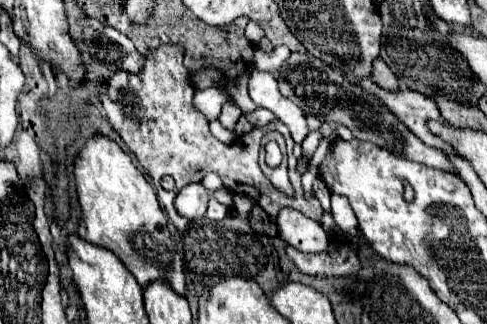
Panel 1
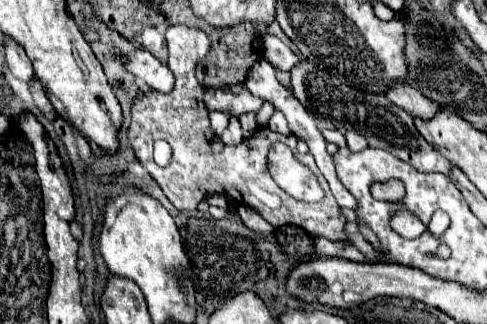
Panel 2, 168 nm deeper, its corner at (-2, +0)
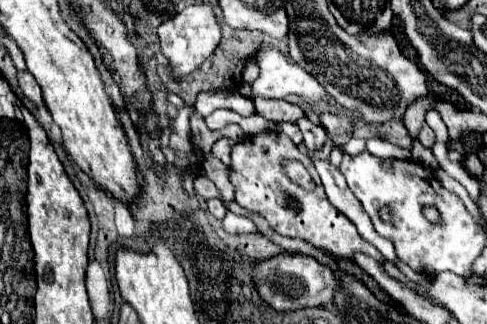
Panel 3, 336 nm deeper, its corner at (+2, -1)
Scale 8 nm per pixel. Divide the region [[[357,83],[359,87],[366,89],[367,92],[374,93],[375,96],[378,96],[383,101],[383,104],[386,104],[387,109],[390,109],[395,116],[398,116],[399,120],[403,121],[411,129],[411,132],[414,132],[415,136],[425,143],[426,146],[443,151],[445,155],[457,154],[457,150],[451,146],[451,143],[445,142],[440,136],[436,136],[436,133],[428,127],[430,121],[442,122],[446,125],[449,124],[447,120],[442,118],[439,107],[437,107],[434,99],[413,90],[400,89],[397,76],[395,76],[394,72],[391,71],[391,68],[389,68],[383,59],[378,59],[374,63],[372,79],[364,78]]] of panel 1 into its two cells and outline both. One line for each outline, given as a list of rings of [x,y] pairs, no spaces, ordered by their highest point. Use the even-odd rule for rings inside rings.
[[[378,59],[374,63],[372,82],[376,84],[376,87],[382,88],[383,91],[397,92],[400,90],[397,76],[383,59]]]
[[[369,78],[361,79],[357,83],[367,92],[378,96],[383,104],[386,104],[387,109],[398,116],[399,120],[403,121],[426,146],[443,151],[445,155],[457,154],[457,150],[451,146],[451,143],[445,142],[440,136],[436,136],[436,133],[428,127],[430,121],[449,124],[447,120],[442,118],[434,99],[413,90],[383,91],[382,88],[376,87],[376,84]]]

